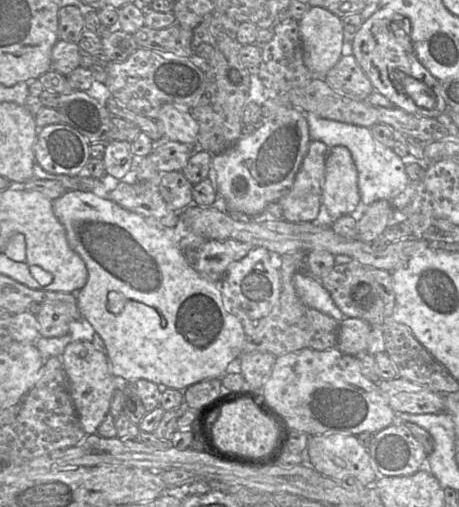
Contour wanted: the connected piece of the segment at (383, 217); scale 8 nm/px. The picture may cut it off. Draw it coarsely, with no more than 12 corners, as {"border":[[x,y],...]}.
{"border":[[377,200],[351,215],[357,239],[372,243],[394,218],[391,201]]}

